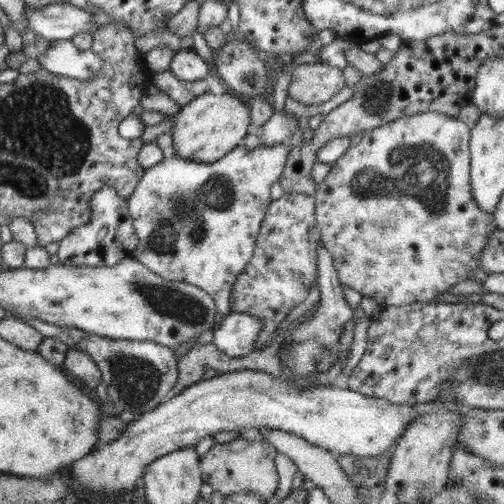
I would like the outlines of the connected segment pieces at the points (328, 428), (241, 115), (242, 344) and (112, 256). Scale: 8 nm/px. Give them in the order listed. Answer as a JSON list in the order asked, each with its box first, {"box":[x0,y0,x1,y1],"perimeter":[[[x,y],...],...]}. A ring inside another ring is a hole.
[{"box":[70,370,422,495],"perimeter":[[[254,370],[218,373],[213,378],[202,378],[181,391],[175,391],[154,410],[136,416],[132,423],[127,424],[124,434],[114,442],[101,443],[98,448],[70,468],[72,472],[70,476],[74,476],[70,483],[76,487],[76,482],[80,482],[82,489],[95,495],[131,492],[136,489],[140,478],[144,477],[146,467],[154,460],[169,452],[196,446],[206,436],[214,436],[222,430],[238,431],[240,428],[285,430],[304,437],[328,452],[356,455],[362,460],[373,460],[374,457],[392,450],[409,422],[419,417],[420,407],[422,406],[418,404],[392,404],[388,399],[372,398],[349,388],[331,387],[325,382],[313,381],[310,385],[300,385],[293,379],[274,378],[271,374]]]},{"box":[173,92,251,163],"perimeter":[[[224,92],[214,95],[201,94],[185,104],[174,118],[173,146],[175,156],[198,162],[211,163],[220,160],[228,151],[238,147],[238,143],[251,130],[250,108],[240,101],[239,96]]]},{"box":[213,312,261,357],"perimeter":[[[231,312],[220,318],[213,331],[213,343],[231,357],[240,357],[255,350],[255,342],[261,333],[261,318],[248,313]]]},{"box":[57,186,138,267],"perimeter":[[[104,186],[96,191],[89,202],[89,221],[74,227],[68,236],[59,241],[57,251],[60,265],[76,267],[110,267],[120,263],[122,258],[131,256],[138,244],[133,220],[128,210],[127,199],[120,196],[115,188]]]}]

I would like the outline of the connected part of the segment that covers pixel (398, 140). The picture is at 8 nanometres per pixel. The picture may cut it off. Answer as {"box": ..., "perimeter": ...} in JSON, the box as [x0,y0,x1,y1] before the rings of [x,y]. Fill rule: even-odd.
{"box":[313,112,495,306],"perimeter":[[[421,112],[420,114],[402,116],[389,124],[366,131],[355,146],[347,151],[332,164],[324,180],[318,184],[313,197],[315,198],[316,228],[319,230],[319,240],[332,256],[332,263],[342,285],[373,298],[379,305],[404,306],[414,302],[430,302],[438,294],[446,293],[449,288],[469,278],[472,270],[478,268],[478,256],[485,249],[487,238],[495,231],[492,216],[484,212],[474,200],[471,191],[470,149],[469,138],[471,129],[457,118],[437,114],[437,112]]]}

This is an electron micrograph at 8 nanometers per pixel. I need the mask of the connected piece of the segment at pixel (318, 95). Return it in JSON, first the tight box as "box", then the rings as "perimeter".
{"box":[286,60,345,105],"perimeter":[[[315,60],[312,64],[299,65],[286,61],[293,77],[288,87],[290,97],[300,104],[312,105],[328,102],[345,87],[342,71],[337,67],[322,66]]]}

